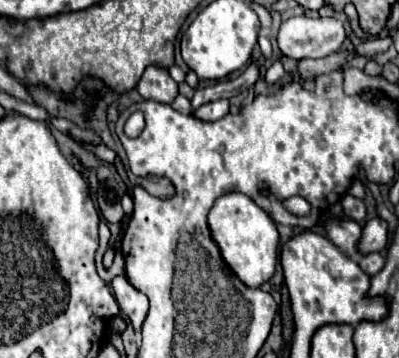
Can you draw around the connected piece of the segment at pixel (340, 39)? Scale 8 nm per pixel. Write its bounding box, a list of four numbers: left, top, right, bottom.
[278,16,344,60]

